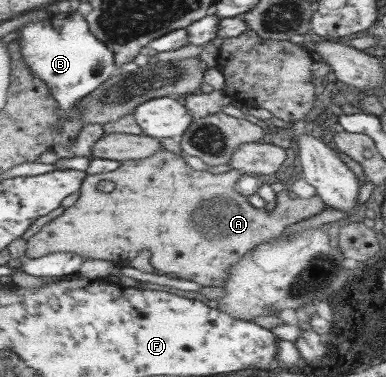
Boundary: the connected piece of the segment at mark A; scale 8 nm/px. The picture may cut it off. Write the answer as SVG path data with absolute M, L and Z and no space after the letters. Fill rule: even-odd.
M168 150L158 151L145 159L125 160L115 171L88 174L74 206L67 208L61 216L44 225L28 240L26 255L29 259L39 259L52 253L73 252L81 254L86 260L115 262L118 268L128 265L141 251L147 249L150 251L150 263L159 273L176 274L177 278L194 281L201 287L224 287L233 265L239 264L259 244L274 241L286 227L328 208L318 194L315 198L292 199L284 192L277 195L274 207L261 210L251 203L247 195L237 191L242 174L233 169L219 174L198 171L185 162L184 156ZM101 181L112 181L114 191L101 193L95 188Z

